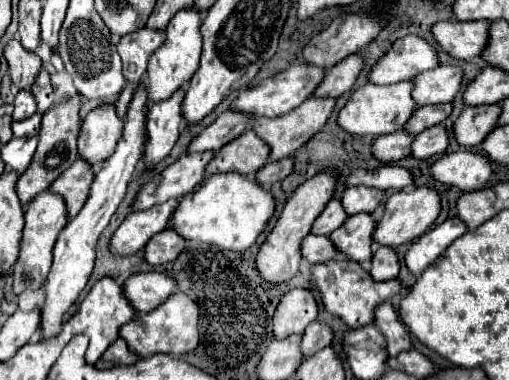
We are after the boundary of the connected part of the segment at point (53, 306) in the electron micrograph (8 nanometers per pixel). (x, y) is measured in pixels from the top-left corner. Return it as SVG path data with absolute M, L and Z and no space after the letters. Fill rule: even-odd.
M137 89L133 95L133 101L129 105L127 117L125 117L125 131L123 131L123 139L117 143L115 153L101 163L101 167L95 173L95 179L91 183L91 193L89 199L85 201L85 205L81 207L81 211L77 213L77 217L73 217L65 229L59 233L59 239L55 243L53 249L53 265L51 271L47 275L47 299L41 307L41 335L51 337L57 335L61 329L61 319L63 313L73 305L73 301L77 299L77 295L81 293L81 289L87 285L89 275L93 271L93 263L95 263L95 245L97 239L101 235L101 231L109 225L111 215L115 213L115 209L119 207L121 199L125 197L125 189L131 181L131 175L137 167L137 163L143 157L143 147L145 147L145 113L147 113L147 105L145 105L145 91Z

